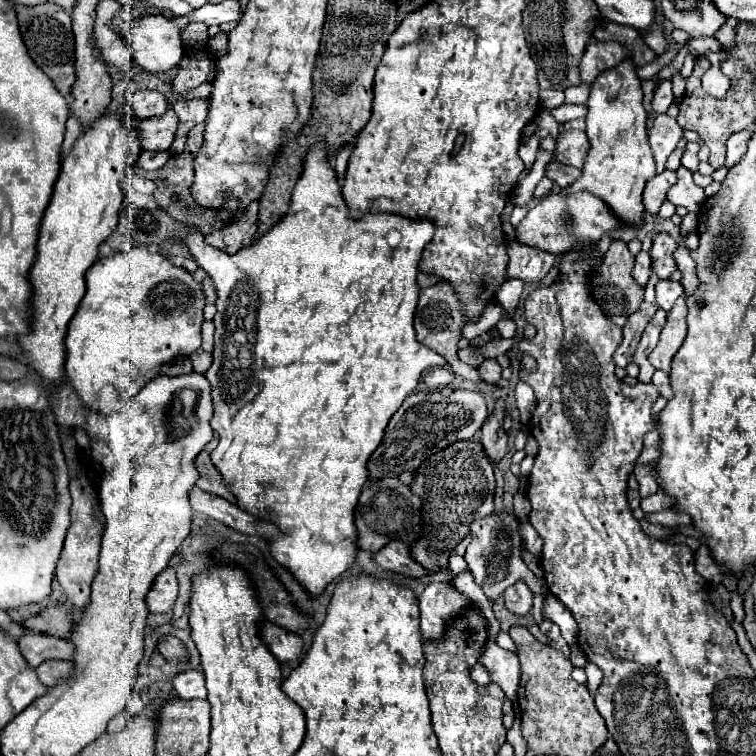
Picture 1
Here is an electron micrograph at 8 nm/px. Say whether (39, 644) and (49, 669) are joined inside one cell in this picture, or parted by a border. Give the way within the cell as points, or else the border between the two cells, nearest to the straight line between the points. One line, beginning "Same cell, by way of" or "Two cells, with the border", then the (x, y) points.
Two cells, with the border (36, 669), (40, 664), (42, 664), (44, 660), (71, 660)

